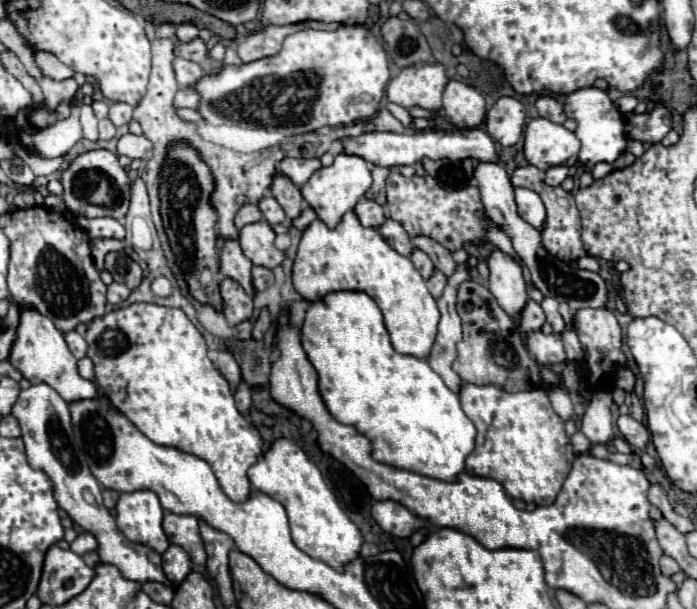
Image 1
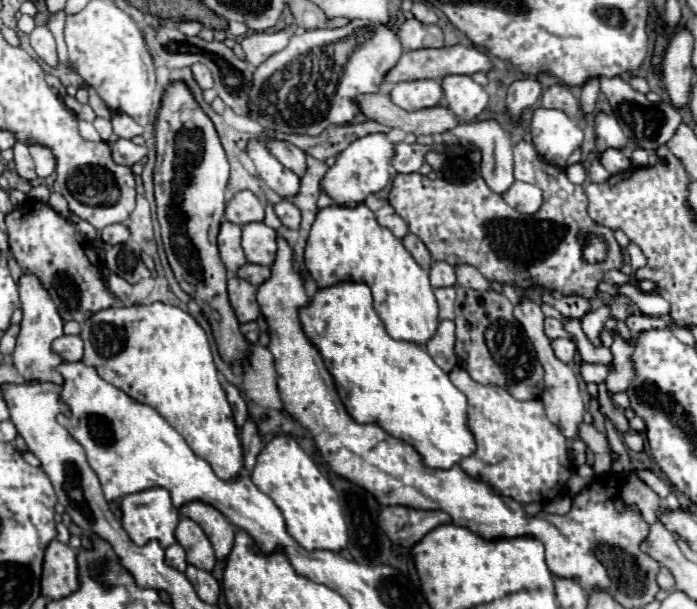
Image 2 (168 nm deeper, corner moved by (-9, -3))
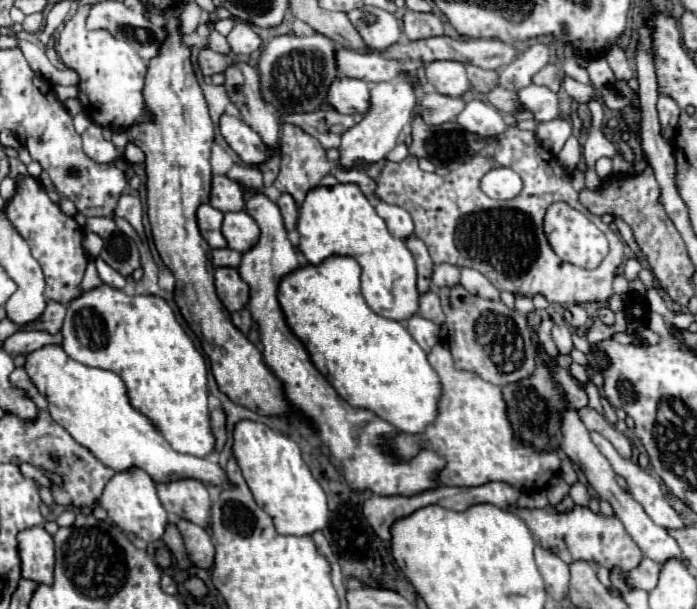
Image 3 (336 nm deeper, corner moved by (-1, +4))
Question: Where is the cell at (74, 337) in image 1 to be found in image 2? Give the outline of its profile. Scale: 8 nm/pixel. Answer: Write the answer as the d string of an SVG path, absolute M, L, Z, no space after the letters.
M64 334L58 340L54 340L54 352L58 352L58 356L62 356L64 362L78 362L78 360L82 360L84 344L82 344L80 336Z

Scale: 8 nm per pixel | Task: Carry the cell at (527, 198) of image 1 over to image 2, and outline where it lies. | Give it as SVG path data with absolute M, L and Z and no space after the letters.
M518 180L502 194L502 198L506 200L506 204L510 204L514 210L522 214L534 214L542 206L540 188L528 182L518 182Z

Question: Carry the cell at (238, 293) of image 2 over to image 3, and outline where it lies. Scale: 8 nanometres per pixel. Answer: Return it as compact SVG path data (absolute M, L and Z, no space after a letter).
M220 267L220 269L216 269L214 277L216 277L216 293L218 293L220 301L224 303L224 307L230 313L244 309L248 299L250 299L250 289L240 279L238 269Z

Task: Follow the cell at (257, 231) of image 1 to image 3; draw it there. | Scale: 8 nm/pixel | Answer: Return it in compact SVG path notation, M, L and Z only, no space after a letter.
M246 211L226 213L222 223L222 233L228 241L228 247L240 253L250 251L260 239L260 227Z

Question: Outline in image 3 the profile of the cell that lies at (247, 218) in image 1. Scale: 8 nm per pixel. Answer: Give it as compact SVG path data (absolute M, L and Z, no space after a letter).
M214 175L214 189L210 193L210 205L220 209L222 213L228 211L244 211L246 209L246 201L244 201L244 189L240 187L240 183L222 177L222 175Z

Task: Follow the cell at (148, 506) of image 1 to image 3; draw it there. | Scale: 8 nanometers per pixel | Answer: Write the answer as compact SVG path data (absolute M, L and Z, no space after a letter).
M134 469L134 473L116 473L104 487L104 493L100 497L100 507L108 511L108 517L126 535L134 535L146 543L160 541L168 527L168 513L158 499L156 483L148 473L142 473L142 469Z

